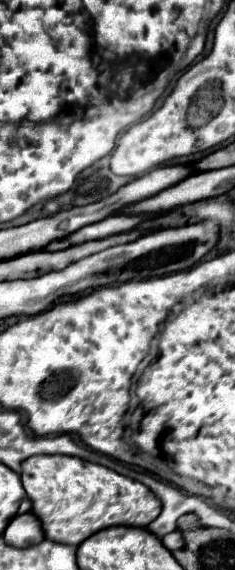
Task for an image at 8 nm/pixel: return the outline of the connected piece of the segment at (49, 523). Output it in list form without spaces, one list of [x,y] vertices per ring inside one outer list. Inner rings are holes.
[[[30,456],[22,464],[20,480],[28,498],[32,500],[32,514],[40,518],[46,538],[54,542],[62,542],[62,544],[72,544],[72,546],[78,546],[82,540],[86,540],[88,536],[92,536],[94,532],[102,528],[110,528],[110,526],[142,526],[144,528],[160,514],[160,508],[162,508],[160,500],[144,484],[76,456]]]

